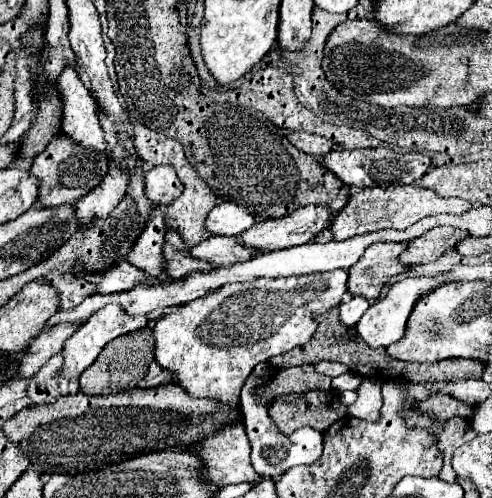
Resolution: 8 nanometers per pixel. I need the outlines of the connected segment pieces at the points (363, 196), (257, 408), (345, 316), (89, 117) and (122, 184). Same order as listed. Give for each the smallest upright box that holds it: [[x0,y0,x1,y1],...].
[[332,185,474,239],[240,363,322,479],[340,295,370,325],[58,67,108,153],[76,171,128,225]]

